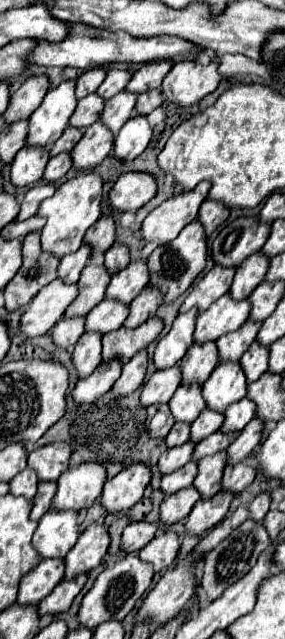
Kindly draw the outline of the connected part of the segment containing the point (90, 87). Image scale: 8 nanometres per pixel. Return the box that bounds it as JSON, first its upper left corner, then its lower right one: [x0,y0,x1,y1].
[76,68,106,98]

